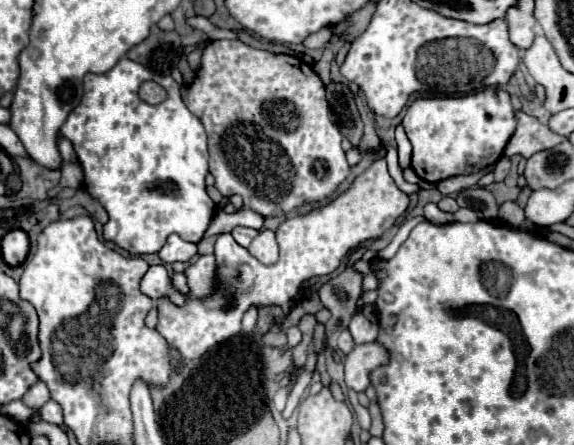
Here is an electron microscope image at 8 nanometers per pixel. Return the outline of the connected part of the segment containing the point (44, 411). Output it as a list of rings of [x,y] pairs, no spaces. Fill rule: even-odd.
[[[49,400],[47,404],[43,404],[41,408],[37,408],[37,412],[39,412],[39,416],[41,416],[41,420],[45,420],[45,422],[49,422],[49,424],[61,424],[63,422],[63,414],[61,414],[61,406],[57,404],[57,402],[53,402],[53,400]]]

